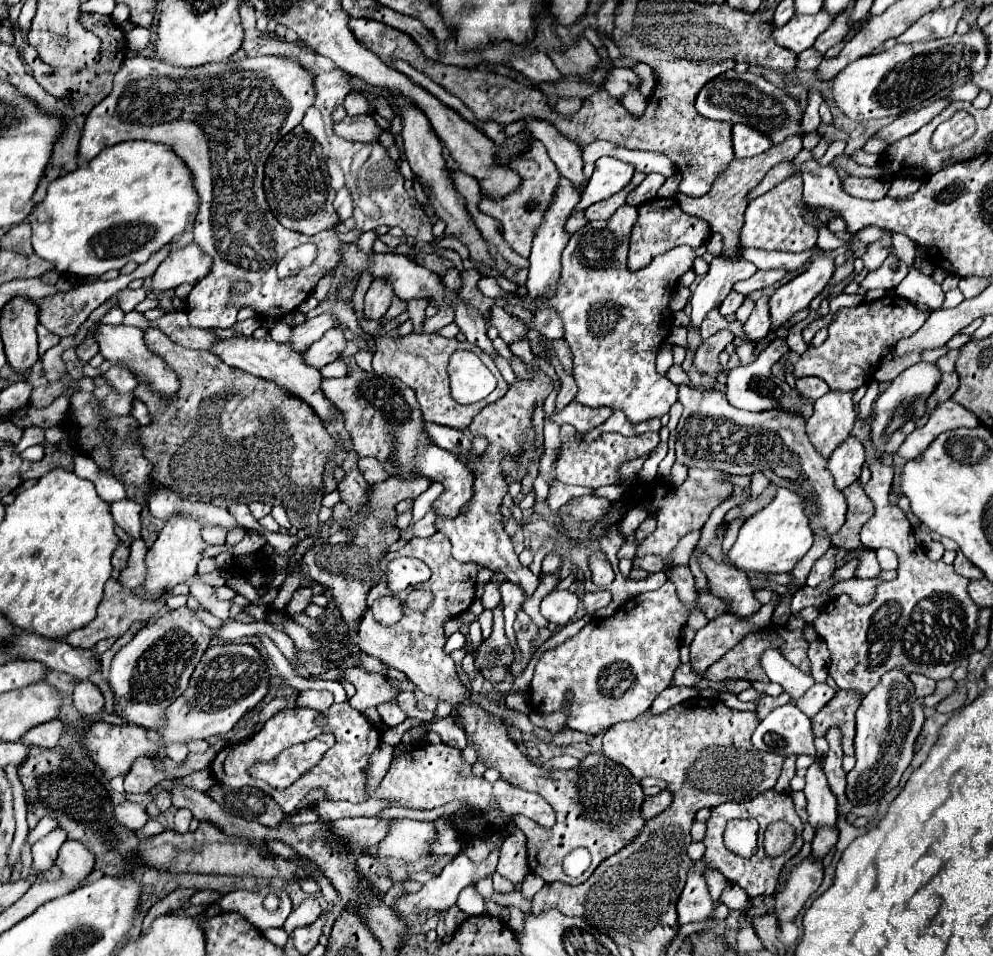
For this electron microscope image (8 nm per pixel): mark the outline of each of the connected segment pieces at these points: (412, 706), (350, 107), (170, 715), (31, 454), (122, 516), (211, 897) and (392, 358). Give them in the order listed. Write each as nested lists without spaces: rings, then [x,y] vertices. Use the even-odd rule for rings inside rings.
[[[403,691],[397,697],[397,703],[401,707],[402,711],[407,715],[408,718],[418,718],[424,722],[432,720],[435,715],[434,712],[421,713],[417,708],[417,701],[415,695],[411,691]]]
[[[351,91],[347,97],[345,97],[345,103],[343,103],[347,115],[361,115],[361,113],[371,113],[371,105],[367,101],[367,97],[361,93],[361,91]]]
[[[227,643],[227,645],[215,645],[209,647],[203,655],[203,659],[197,663],[189,687],[185,693],[171,703],[171,709],[167,709],[167,727],[161,731],[165,743],[177,741],[177,743],[187,743],[189,739],[207,739],[215,735],[225,735],[229,733],[247,713],[251,713],[263,697],[269,693],[269,673],[267,673],[267,663],[261,657],[261,653],[249,645],[249,643]]]
[[[38,444],[31,446],[20,453],[20,457],[30,462],[36,462],[42,460],[45,456],[45,444]],[[42,448],[42,450],[40,449]]]
[[[119,501],[111,505],[115,523],[133,539],[141,539],[141,505],[135,501]]]
[[[197,891],[197,893],[195,893],[191,899],[189,899],[189,903],[191,903],[191,905],[215,903],[219,897],[221,897],[221,895],[219,895],[219,893],[215,893],[215,891]]]
[[[411,333],[407,337],[373,337],[375,343],[375,355],[373,355],[373,371],[377,375],[387,375],[387,377],[397,377],[401,379],[407,387],[411,387],[417,395],[417,403],[419,409],[423,413],[425,421],[433,421],[439,425],[447,425],[447,427],[455,427],[455,429],[467,429],[471,419],[489,403],[497,401],[499,397],[503,397],[507,393],[507,381],[503,379],[503,375],[499,373],[497,365],[493,363],[493,359],[483,353],[479,347],[471,345],[471,343],[461,343],[457,339],[447,339],[441,337],[437,333],[433,335],[419,335],[419,333]],[[465,349],[465,351],[473,351],[481,361],[487,361],[489,371],[497,377],[497,387],[493,393],[489,393],[489,397],[471,403],[471,405],[459,405],[457,401],[453,401],[451,393],[449,393],[449,373],[447,373],[447,365],[449,359],[455,351]]]

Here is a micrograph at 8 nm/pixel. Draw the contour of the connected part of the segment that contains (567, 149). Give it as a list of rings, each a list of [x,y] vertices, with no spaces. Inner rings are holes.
[[[525,117],[525,129],[539,141],[543,141],[549,157],[557,165],[559,173],[567,177],[569,181],[583,183],[583,161],[581,161],[581,149],[575,141],[567,139],[561,135],[553,123],[547,119],[537,119],[537,117]]]

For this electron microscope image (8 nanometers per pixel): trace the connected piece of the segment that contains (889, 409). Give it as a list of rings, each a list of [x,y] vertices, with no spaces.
[[[919,361],[895,377],[889,387],[875,401],[875,415],[871,423],[871,441],[877,457],[893,455],[905,437],[915,429],[915,421],[925,415],[925,403],[941,381],[941,371],[935,363]]]

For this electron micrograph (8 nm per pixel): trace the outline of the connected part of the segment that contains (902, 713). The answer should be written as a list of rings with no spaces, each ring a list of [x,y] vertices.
[[[897,669],[887,671],[881,681],[867,693],[857,709],[855,757],[857,765],[847,773],[847,797],[853,805],[879,801],[887,791],[895,789],[903,771],[909,767],[915,753],[915,739],[921,733],[925,715],[923,703],[915,695],[911,679]]]

